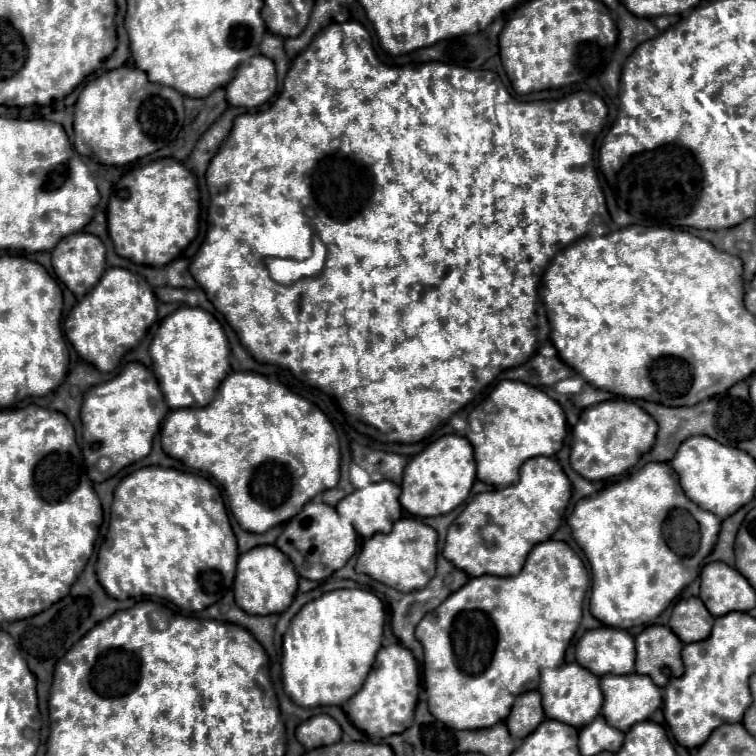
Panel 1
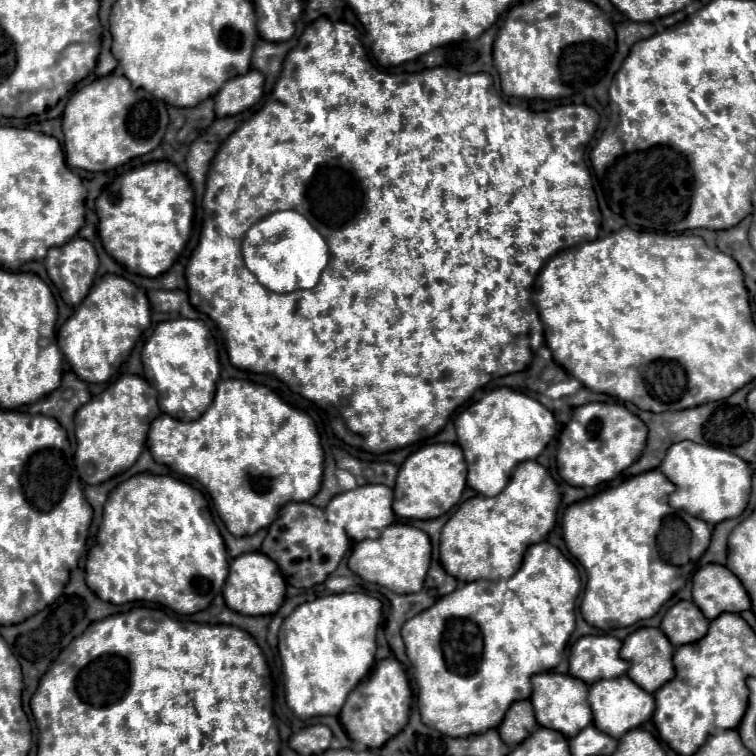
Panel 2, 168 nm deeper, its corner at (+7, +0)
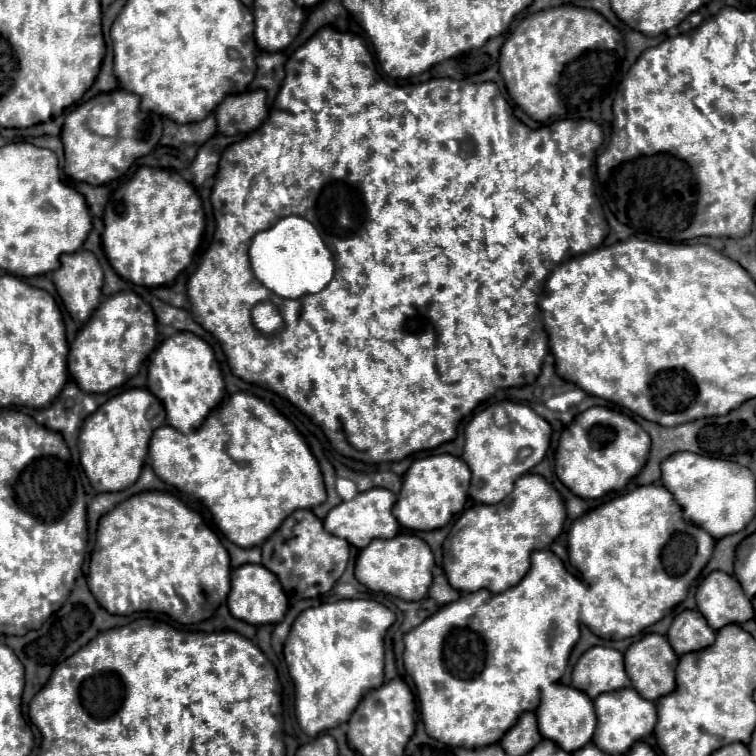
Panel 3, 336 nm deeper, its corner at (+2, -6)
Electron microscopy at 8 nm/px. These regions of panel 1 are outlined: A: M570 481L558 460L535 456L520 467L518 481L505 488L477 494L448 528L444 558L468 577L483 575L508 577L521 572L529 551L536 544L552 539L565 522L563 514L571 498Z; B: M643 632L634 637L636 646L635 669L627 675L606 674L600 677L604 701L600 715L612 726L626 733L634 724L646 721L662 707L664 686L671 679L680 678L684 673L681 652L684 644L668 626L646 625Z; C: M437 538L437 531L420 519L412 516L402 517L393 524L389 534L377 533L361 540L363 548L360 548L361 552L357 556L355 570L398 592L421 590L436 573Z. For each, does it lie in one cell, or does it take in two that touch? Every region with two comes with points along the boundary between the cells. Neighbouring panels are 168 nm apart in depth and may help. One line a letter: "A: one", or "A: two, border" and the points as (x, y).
A: one
B: two, border (634, 672), (647, 675), (662, 689)
C: one

